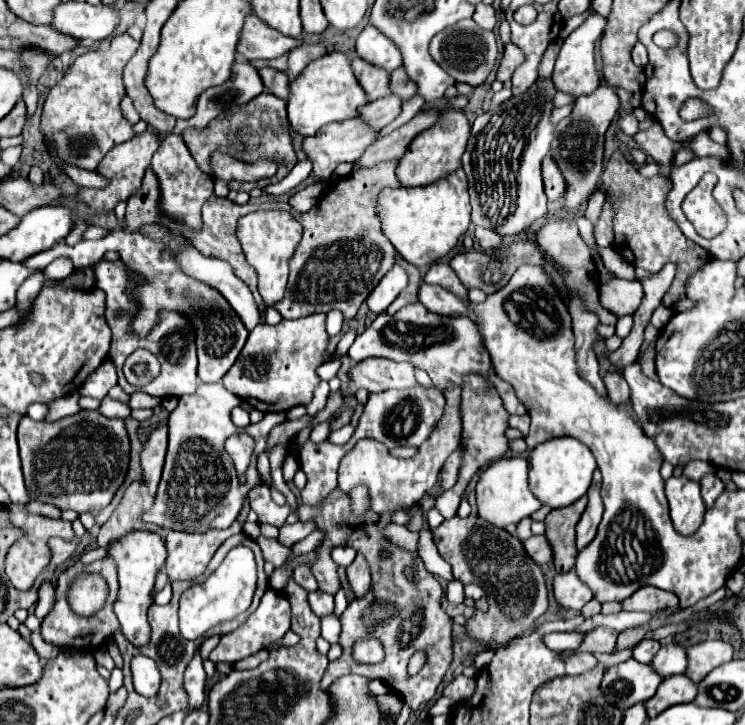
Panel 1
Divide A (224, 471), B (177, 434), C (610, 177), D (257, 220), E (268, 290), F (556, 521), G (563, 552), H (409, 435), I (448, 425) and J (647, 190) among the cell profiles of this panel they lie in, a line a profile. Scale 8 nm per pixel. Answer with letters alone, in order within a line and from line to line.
A B
C J
D E
F G
H
I

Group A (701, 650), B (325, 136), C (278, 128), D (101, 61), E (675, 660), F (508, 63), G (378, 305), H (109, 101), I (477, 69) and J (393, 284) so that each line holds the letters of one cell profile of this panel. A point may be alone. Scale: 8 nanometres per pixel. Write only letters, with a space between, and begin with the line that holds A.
A
B
C
D H
E
F
G J
I

